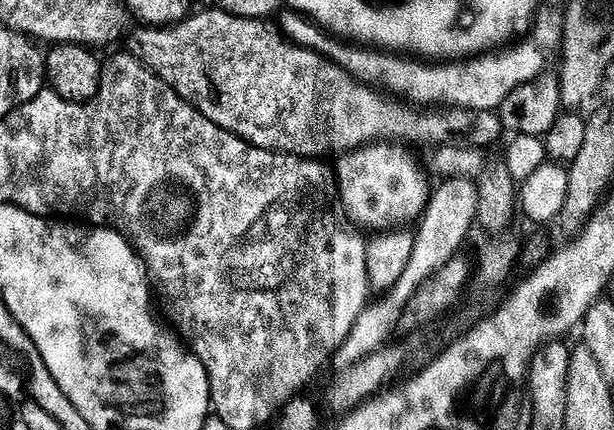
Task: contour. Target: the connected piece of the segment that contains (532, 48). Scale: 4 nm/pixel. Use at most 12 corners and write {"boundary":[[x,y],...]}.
{"boundary":[[307,20],[298,41],[421,106],[497,107],[536,81],[531,40],[429,63],[346,42]]}

